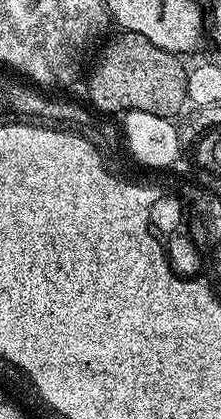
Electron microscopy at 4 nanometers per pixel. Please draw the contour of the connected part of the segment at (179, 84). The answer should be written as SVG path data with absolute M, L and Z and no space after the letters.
M128 31L117 35L99 52L92 68L89 67L88 96L91 107L99 113L142 111L169 119L176 113L179 115L188 102L186 80L189 67L183 66L177 55L166 52L166 48L150 44L146 36Z

